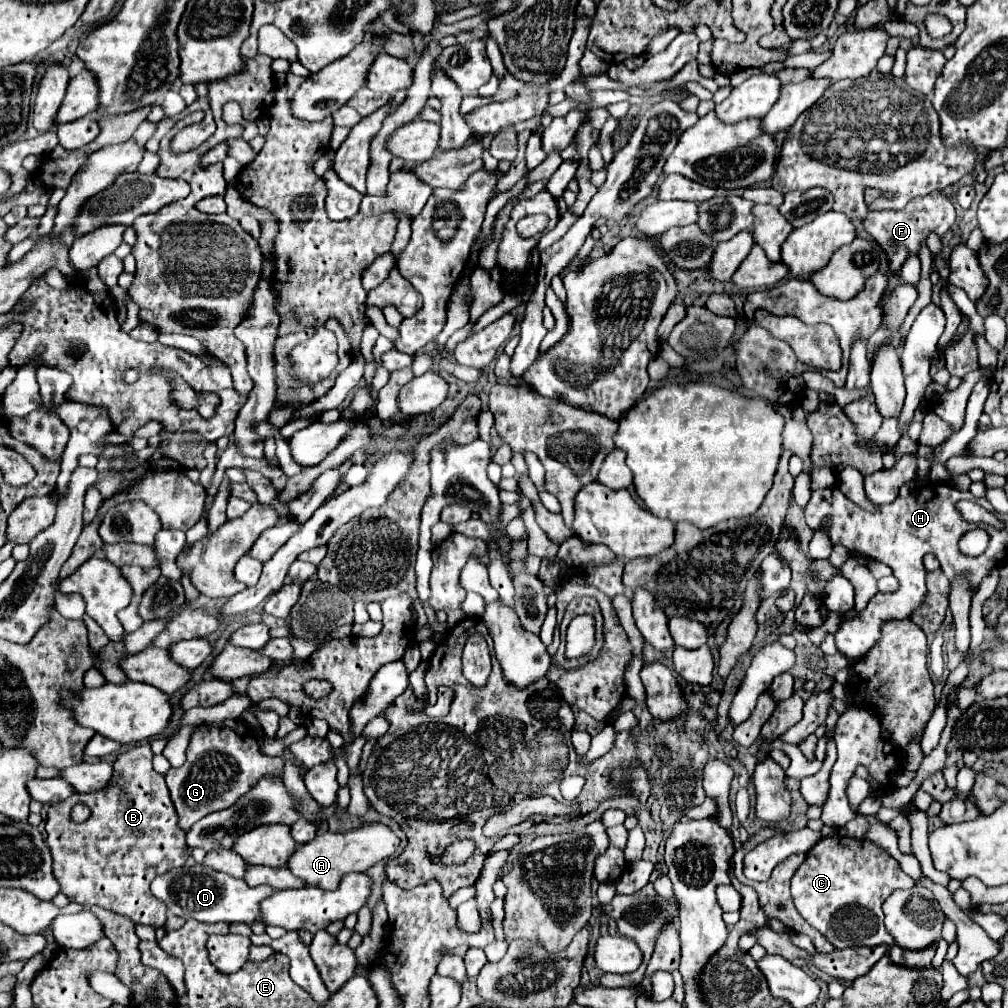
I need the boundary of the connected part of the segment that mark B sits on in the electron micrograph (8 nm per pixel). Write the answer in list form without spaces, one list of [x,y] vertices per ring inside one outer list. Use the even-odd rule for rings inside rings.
[[[133,746],[117,756],[113,762],[113,778],[107,788],[93,792],[89,796],[69,796],[59,804],[51,804],[47,810],[47,844],[53,854],[53,872],[61,884],[61,892],[73,902],[83,906],[101,906],[115,914],[131,918],[135,924],[149,924],[161,928],[167,918],[167,908],[151,896],[149,884],[155,876],[167,872],[167,868],[179,868],[187,860],[189,846],[185,842],[185,832],[177,824],[177,814],[167,792],[165,778],[157,774],[151,766],[151,750],[147,746]],[[75,804],[85,804],[91,816],[75,824],[71,822],[71,808]]]

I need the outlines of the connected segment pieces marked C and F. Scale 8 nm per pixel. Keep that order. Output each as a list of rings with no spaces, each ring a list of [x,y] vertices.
[[[829,836],[829,838],[821,838],[811,848],[805,862],[795,872],[791,880],[791,894],[801,916],[804,916],[815,930],[819,930],[837,950],[843,950],[851,946],[879,946],[879,944],[891,946],[895,940],[891,940],[891,934],[883,926],[881,906],[891,892],[899,888],[907,890],[913,886],[915,880],[909,878],[899,868],[899,862],[893,856],[889,856],[883,848],[875,846],[873,842],[847,838],[847,836]]]
[[[941,192],[919,196],[901,210],[869,210],[863,220],[865,232],[869,232],[875,238],[875,242],[883,248],[883,252],[887,254],[891,274],[899,272],[911,254],[919,254],[921,242],[925,242],[929,232],[943,236],[945,232],[949,232],[953,224],[955,224],[955,206]]]

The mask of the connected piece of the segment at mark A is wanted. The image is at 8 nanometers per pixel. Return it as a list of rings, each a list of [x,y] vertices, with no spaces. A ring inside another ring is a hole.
[[[365,824],[357,830],[349,830],[345,834],[341,832],[321,832],[311,842],[297,846],[291,854],[287,868],[293,876],[301,878],[309,886],[319,888],[335,888],[339,884],[341,876],[349,872],[365,872],[373,864],[377,864],[383,858],[393,856],[393,852],[399,846],[399,838],[383,824]]]

